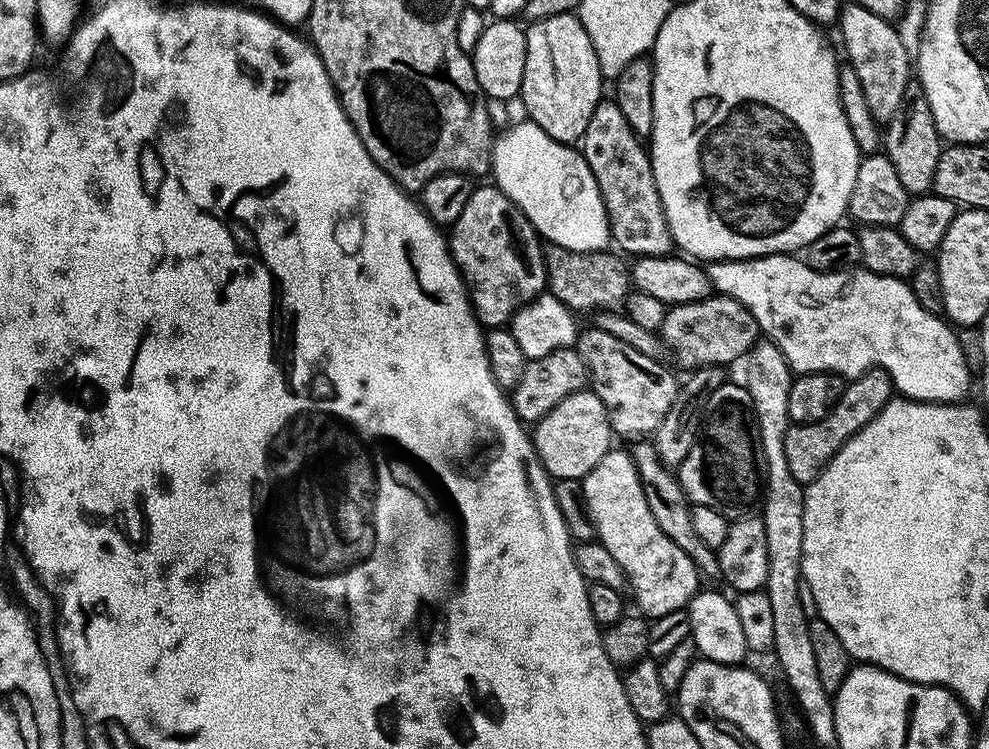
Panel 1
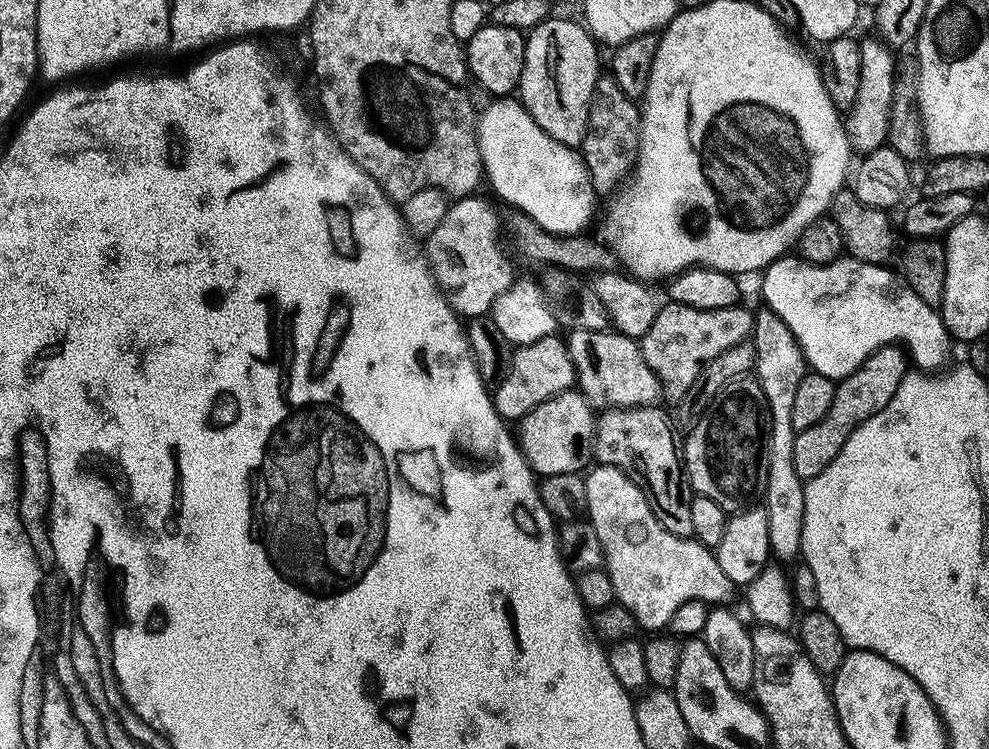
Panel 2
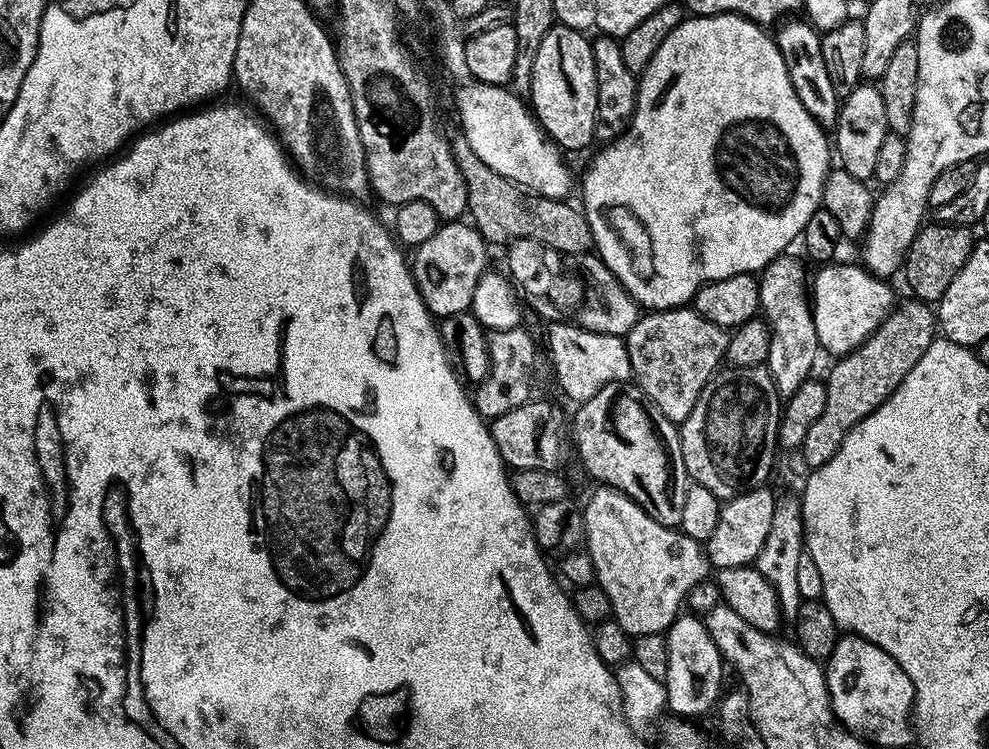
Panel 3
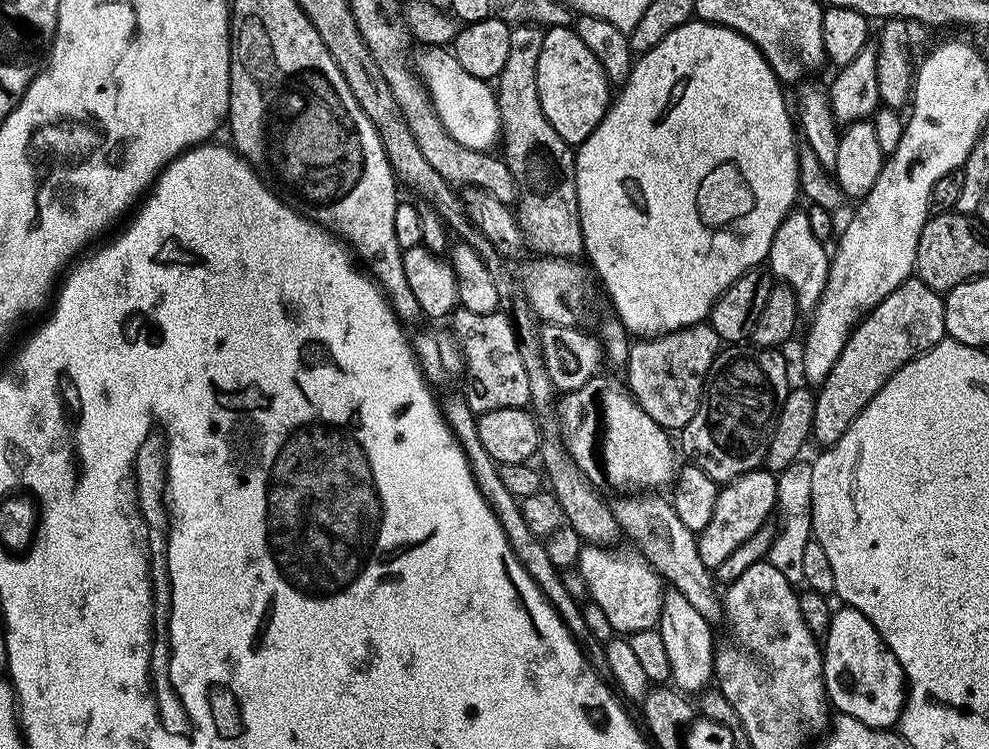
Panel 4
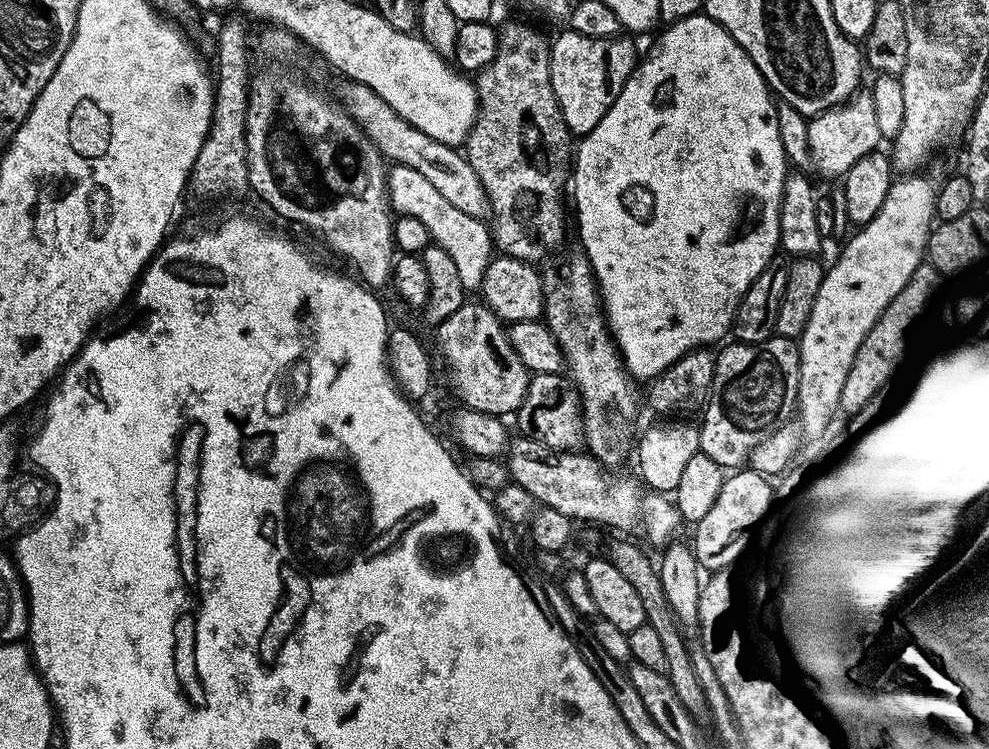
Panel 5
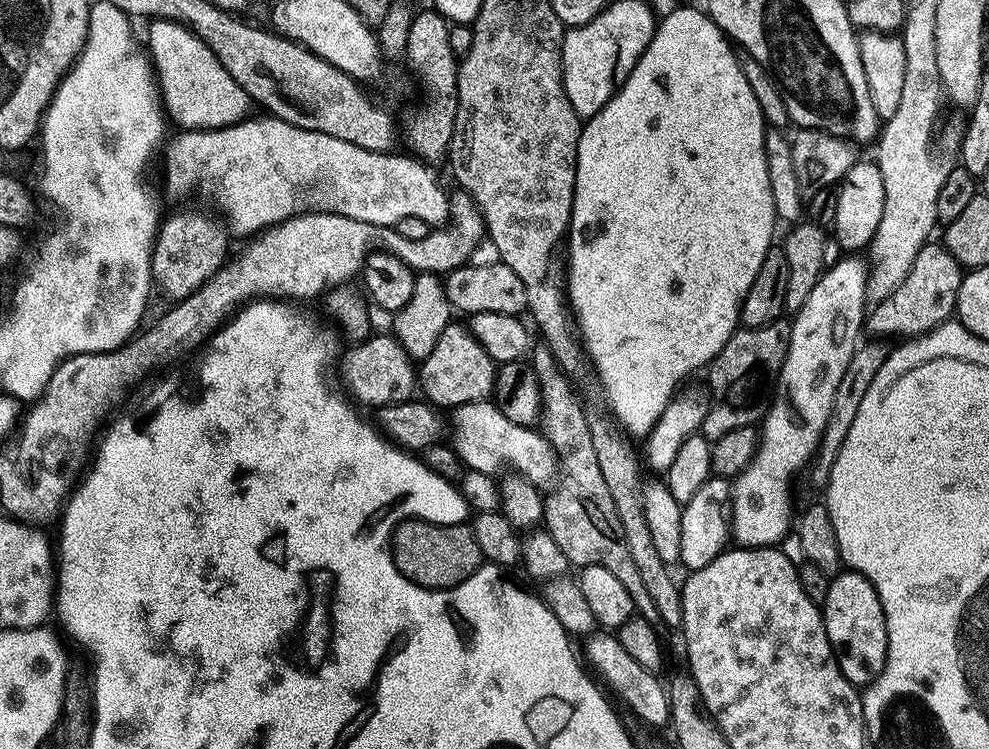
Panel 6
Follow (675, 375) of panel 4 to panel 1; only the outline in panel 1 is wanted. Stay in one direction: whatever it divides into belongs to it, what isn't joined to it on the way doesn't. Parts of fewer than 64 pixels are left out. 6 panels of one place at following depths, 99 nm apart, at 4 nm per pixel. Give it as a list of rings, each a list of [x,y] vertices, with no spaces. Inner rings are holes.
[[[713,294],[698,302],[671,305],[658,333],[661,341],[680,360],[692,366],[729,366],[735,360],[743,361],[761,339],[760,327],[754,314],[729,296]]]

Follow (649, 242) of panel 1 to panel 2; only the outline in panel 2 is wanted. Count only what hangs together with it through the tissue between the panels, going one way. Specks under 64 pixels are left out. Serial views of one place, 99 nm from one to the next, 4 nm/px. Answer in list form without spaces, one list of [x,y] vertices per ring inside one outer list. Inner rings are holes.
[[[601,74],[598,77],[588,111],[586,134],[579,146],[584,165],[588,167],[592,179],[592,187],[597,193],[604,194],[611,188],[619,189],[631,177],[636,167],[636,151],[640,149],[641,115],[641,105],[626,98],[611,74]]]

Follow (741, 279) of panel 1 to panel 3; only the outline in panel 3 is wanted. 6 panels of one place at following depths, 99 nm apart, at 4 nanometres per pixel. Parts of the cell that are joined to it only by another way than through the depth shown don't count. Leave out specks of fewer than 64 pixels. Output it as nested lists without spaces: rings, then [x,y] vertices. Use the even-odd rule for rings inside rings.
[[[828,262],[810,280],[810,307],[821,349],[839,358],[857,348],[892,311],[892,288],[887,279],[872,275],[867,268],[856,264]]]

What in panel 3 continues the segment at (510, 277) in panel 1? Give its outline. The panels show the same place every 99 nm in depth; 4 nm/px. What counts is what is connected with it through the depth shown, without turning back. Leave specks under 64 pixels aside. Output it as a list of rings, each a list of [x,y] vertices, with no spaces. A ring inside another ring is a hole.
[[[441,223],[439,230],[434,234],[430,234],[430,238],[426,238],[426,242],[415,245],[414,252],[416,252],[416,257],[411,257],[410,260],[410,271],[414,282],[418,286],[418,294],[429,312],[436,318],[453,316],[454,314],[462,314],[469,311],[472,307],[474,290],[480,285],[480,280],[490,268],[490,265],[488,265],[489,245],[476,227],[473,227],[471,223],[464,223]]]

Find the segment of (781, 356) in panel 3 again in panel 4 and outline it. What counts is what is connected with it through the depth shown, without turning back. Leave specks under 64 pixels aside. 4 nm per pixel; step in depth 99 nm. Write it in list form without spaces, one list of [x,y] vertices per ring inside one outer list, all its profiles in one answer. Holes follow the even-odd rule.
[[[807,211],[789,212],[778,230],[774,230],[774,242],[770,242],[766,268],[783,287],[792,289],[796,295],[796,307],[801,313],[811,313],[824,293],[830,267],[830,252],[824,248],[827,248],[825,241],[819,240],[810,227]]]

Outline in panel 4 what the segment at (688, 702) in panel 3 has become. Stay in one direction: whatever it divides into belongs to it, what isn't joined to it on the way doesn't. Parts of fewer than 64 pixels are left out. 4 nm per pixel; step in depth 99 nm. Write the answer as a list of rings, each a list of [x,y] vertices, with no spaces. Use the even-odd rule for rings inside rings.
[[[670,588],[661,595],[658,608],[658,627],[662,642],[666,642],[666,654],[672,663],[671,683],[685,694],[693,694],[714,676],[712,648],[713,625],[695,612],[693,606],[677,590]]]

